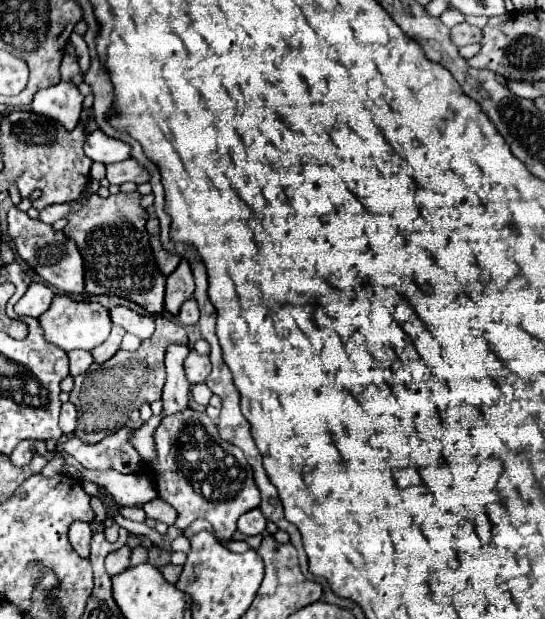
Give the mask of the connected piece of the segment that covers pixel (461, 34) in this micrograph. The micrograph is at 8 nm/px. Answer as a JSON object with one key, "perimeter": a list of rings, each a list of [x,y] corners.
{"perimeter":[[[461,23],[451,29],[451,41],[457,47],[469,45],[469,43],[479,43],[479,39],[481,39],[481,29],[477,29],[469,23]]]}

